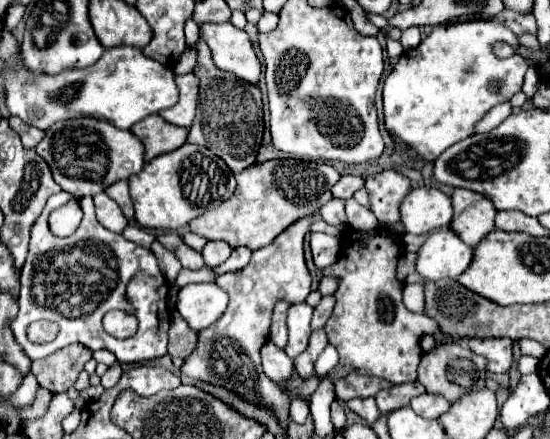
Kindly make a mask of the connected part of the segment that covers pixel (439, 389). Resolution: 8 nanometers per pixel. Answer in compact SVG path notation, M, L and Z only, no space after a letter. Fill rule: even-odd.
M444 343L444 345L436 347L434 351L422 353L420 365L418 365L418 381L430 393L440 393L440 395L444 395L452 403L452 401L460 399L462 393L472 391L472 389L480 389L484 385L484 371L486 371L484 365L486 365L486 359L474 355L468 347L464 347L460 343ZM458 357L470 359L476 365L476 369L478 369L478 383L474 383L468 389L464 389L464 387L448 381L448 377L446 377L448 363L452 359L458 359Z

